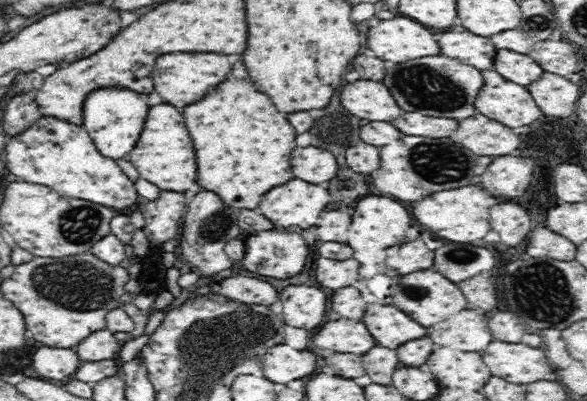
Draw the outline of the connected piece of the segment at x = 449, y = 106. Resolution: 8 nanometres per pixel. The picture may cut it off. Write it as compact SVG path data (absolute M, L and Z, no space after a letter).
M425 56L417 60L407 60L405 64L387 62L387 74L383 84L393 92L393 98L405 112L420 112L425 116L452 118L462 121L478 113L475 96L483 86L481 72L473 66L461 64L459 60L447 56Z

